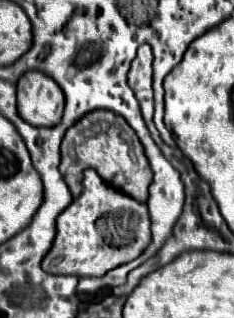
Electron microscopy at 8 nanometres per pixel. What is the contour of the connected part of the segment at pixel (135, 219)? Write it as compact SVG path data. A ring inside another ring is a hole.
M87 169L83 177L83 193L57 217L57 235L49 253L41 261L41 269L53 275L101 277L109 269L139 257L149 241L147 203L113 189L95 169Z

